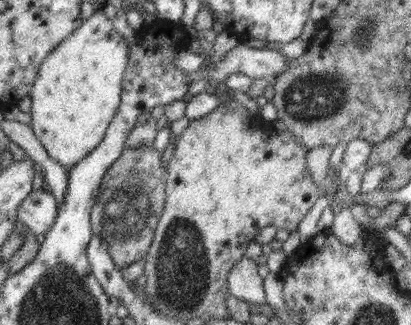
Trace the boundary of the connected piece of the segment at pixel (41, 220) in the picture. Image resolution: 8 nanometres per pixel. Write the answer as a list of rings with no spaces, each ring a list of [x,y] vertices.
[[[43,189],[33,190],[17,210],[18,225],[34,235],[49,231],[57,216],[56,198]]]

